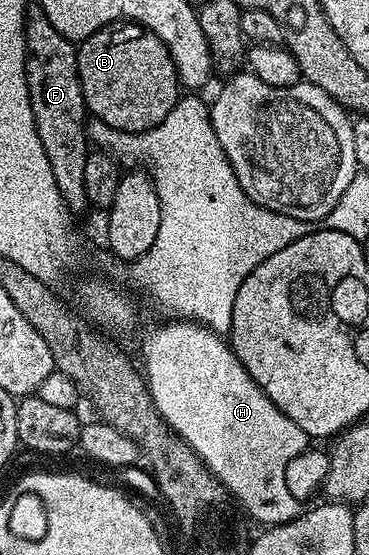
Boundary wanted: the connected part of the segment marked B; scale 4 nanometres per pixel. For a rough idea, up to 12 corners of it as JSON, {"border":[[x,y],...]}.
{"border":[[113,22],[76,48],[87,111],[145,132],[182,95],[166,46]]}

